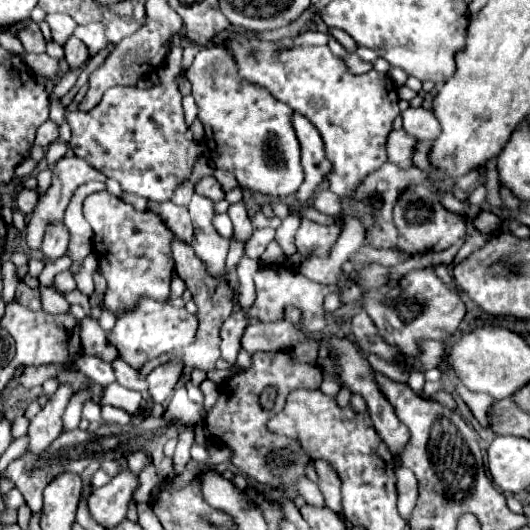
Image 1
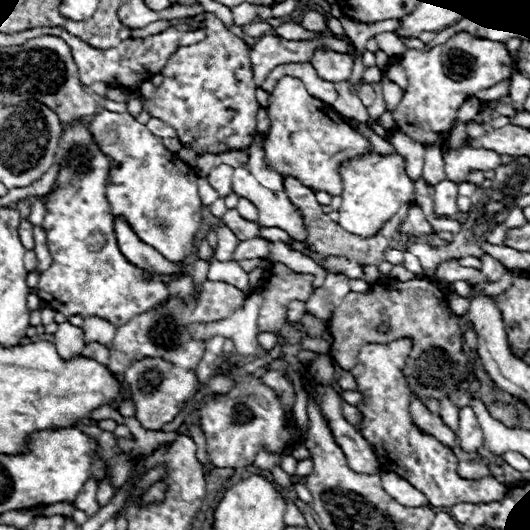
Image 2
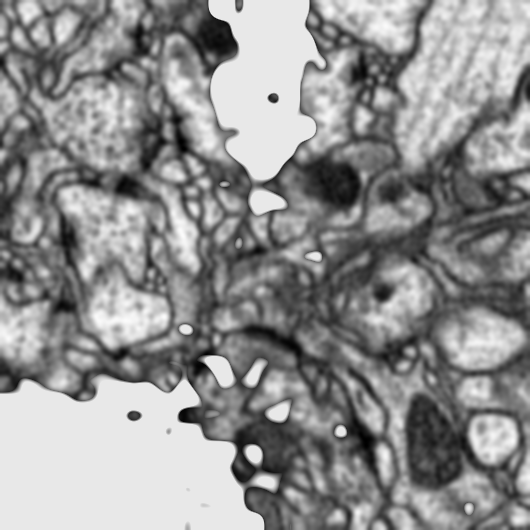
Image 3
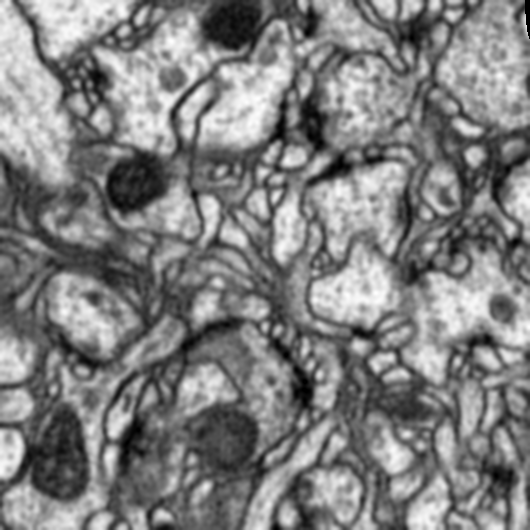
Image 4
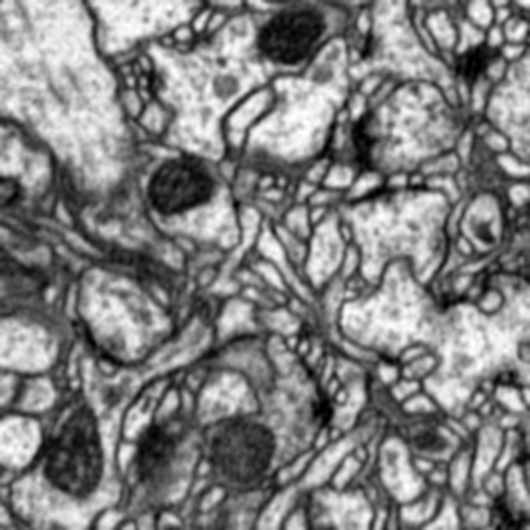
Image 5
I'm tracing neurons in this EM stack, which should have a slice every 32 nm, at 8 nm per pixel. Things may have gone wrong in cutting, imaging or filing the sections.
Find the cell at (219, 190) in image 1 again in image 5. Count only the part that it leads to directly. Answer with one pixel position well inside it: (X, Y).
(341, 177)

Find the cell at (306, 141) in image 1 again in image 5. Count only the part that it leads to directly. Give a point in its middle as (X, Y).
(247, 113)

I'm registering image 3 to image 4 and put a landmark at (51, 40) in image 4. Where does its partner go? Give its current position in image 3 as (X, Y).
(401, 32)

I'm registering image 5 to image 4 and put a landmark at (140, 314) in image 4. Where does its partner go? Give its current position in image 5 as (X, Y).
(169, 317)

